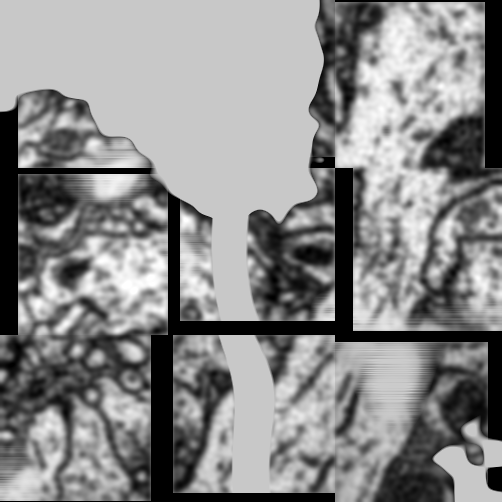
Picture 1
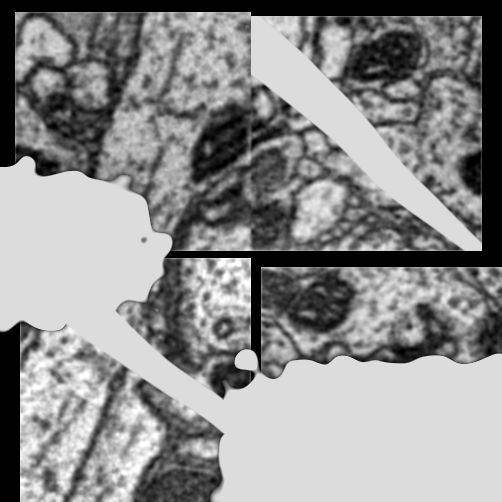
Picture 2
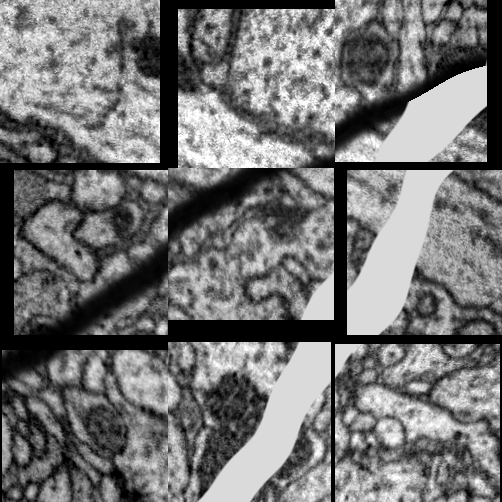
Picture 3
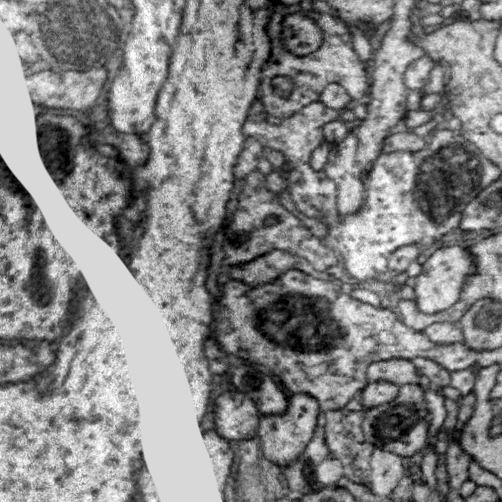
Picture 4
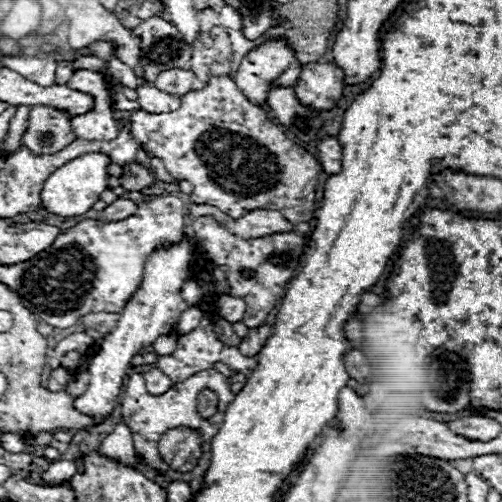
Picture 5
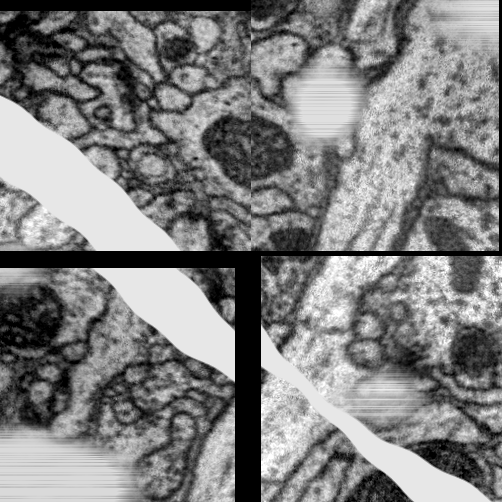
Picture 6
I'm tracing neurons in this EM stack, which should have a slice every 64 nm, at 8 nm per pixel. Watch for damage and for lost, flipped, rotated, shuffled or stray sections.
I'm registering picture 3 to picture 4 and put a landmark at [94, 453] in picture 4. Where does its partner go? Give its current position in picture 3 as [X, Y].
[80, 92]

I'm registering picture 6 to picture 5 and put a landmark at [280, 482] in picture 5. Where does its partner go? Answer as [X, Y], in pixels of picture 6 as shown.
[287, 490]

